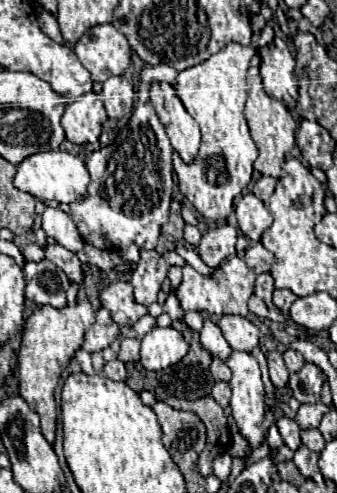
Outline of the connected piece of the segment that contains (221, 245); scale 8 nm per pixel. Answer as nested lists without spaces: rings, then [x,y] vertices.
[[[230,225],[210,229],[202,235],[202,241],[198,245],[198,255],[202,261],[210,267],[218,267],[226,257],[234,255],[236,245],[236,229]]]

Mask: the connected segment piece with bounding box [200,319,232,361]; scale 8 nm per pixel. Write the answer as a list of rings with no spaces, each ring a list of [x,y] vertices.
[[[210,319],[204,321],[204,327],[200,331],[200,343],[214,355],[220,357],[222,361],[226,361],[232,355],[232,347],[228,345],[228,341],[224,339],[224,335],[220,333],[220,327],[216,323],[212,323]]]

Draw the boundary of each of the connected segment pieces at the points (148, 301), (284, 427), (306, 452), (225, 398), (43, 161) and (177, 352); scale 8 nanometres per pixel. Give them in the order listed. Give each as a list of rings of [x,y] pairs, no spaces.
[[[140,251],[138,267],[132,273],[134,299],[142,305],[152,305],[160,291],[162,281],[166,279],[168,263],[156,251]]]
[[[278,417],[276,425],[278,425],[278,429],[280,429],[282,441],[284,441],[292,451],[296,451],[296,449],[302,445],[298,425],[296,425],[292,419],[288,419],[288,417]]]
[[[302,445],[296,453],[294,453],[294,463],[298,467],[298,471],[302,473],[302,477],[312,477],[314,473],[318,473],[318,453],[310,451],[306,445]]]
[[[218,381],[218,383],[212,387],[212,397],[214,397],[216,403],[222,405],[222,407],[226,407],[226,405],[230,403],[230,395],[232,395],[232,391],[230,391],[230,385],[228,385],[226,381]]]
[[[44,151],[26,157],[18,165],[18,173],[14,177],[14,185],[20,191],[26,191],[42,201],[60,201],[60,203],[76,203],[88,195],[90,175],[82,159],[70,155],[68,151]]]
[[[156,327],[142,339],[140,363],[148,371],[158,371],[176,365],[186,353],[188,353],[188,343],[184,341],[180,331],[172,327],[168,329]]]

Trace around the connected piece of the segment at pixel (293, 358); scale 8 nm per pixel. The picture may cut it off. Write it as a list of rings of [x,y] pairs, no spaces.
[[[288,349],[286,353],[284,353],[284,361],[286,361],[286,367],[288,367],[288,371],[300,371],[302,369],[302,365],[306,363],[304,361],[304,357],[302,357],[302,353],[298,353],[298,351],[292,351],[292,349]]]

